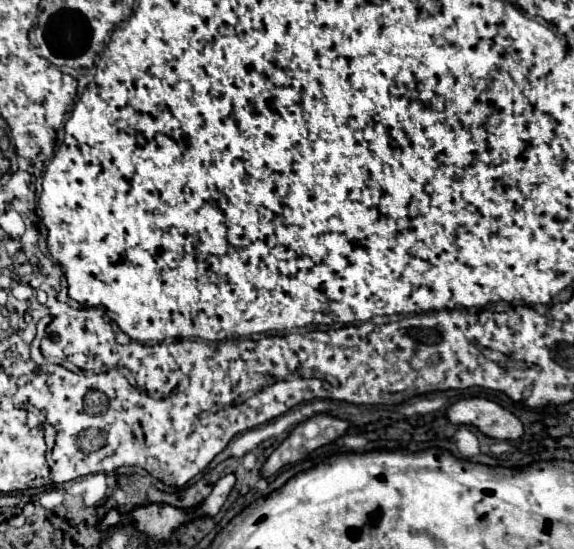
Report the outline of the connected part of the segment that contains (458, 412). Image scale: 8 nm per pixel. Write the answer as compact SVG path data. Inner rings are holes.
M461 399L447 409L447 417L455 425L473 425L493 439L517 441L523 437L521 421L511 411L489 399Z

